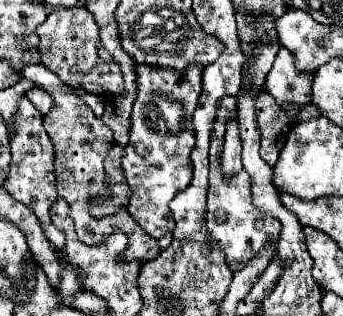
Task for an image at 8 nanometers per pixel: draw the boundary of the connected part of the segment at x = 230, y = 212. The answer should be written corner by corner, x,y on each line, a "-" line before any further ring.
235,96
222,98
218,108
218,118
214,122
212,144
210,144
210,190
208,190
208,210
206,210
210,240
218,242
218,246
224,250
226,262
232,272
242,270
242,266
246,266
246,262
250,262
250,258
254,258
270,238
276,238
280,230
278,218
270,218
270,214
262,214
258,208
254,208
252,194
250,194
250,176
244,170
228,178
222,174
220,156
222,156
224,130
226,130
228,118
237,110

